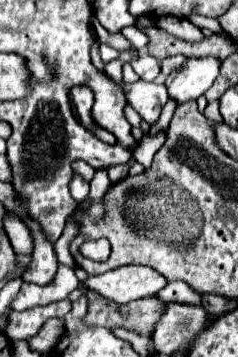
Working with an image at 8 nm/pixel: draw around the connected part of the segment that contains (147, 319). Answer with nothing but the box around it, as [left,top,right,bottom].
[87,292,165,336]

